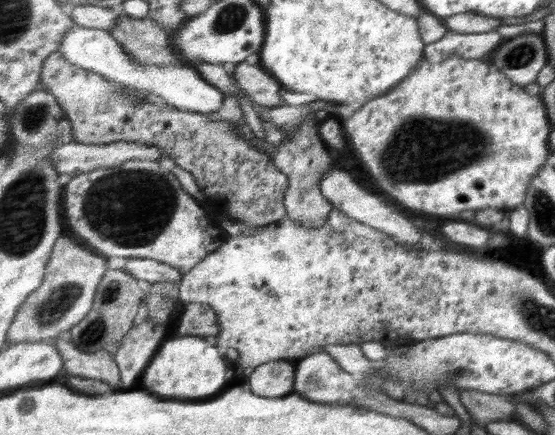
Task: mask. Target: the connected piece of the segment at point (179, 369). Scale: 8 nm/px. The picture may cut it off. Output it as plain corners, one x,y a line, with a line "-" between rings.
170,334
160,345
157,353
151,357
143,372
146,392
154,392
166,398
202,398
218,392
226,384
228,364
222,358
220,350
208,344
205,337

